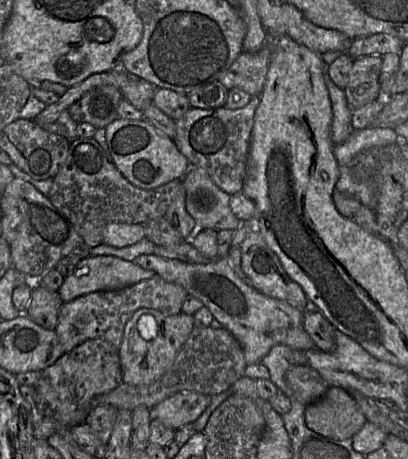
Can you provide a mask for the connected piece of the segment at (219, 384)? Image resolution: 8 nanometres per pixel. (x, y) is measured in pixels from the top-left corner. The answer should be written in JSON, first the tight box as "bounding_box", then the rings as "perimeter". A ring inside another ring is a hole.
{"bounding_box":[90,327,246,412],"perimeter":[[[194,327],[171,367],[159,379],[144,386],[121,383],[114,390],[93,398],[90,409],[104,404],[131,412],[139,406],[153,409],[162,400],[182,391],[195,391],[214,396],[228,390],[243,377],[246,366],[240,343],[226,328]]]}

